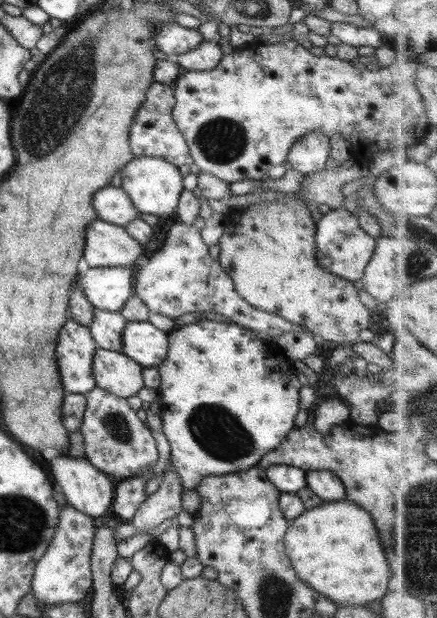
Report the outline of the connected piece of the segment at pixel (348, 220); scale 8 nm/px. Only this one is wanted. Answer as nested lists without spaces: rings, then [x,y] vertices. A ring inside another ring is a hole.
[[[345,208],[328,209],[323,211],[322,217],[316,223],[315,244],[316,261],[318,265],[334,275],[353,282],[362,277],[365,265],[369,262],[376,245],[376,234],[363,231],[363,229],[357,225],[356,216],[346,211]]]

